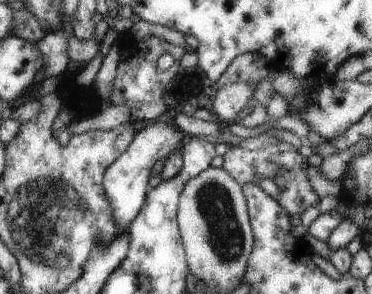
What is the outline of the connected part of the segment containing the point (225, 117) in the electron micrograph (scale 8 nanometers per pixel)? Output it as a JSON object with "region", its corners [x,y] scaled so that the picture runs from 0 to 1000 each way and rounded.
{"region":[[[624,282],[583,313],[570,381],[586,422],[616,425],[640,405],[640,384],[680,337],[685,303],[667,282]]]}

